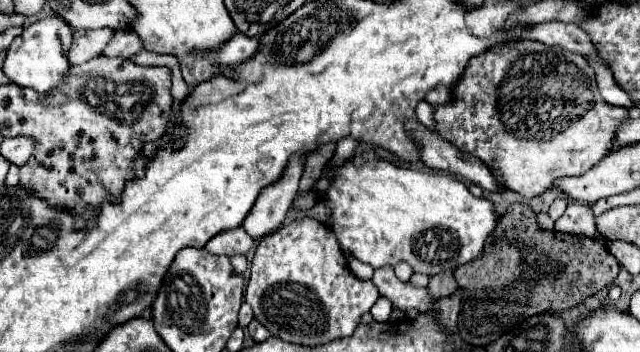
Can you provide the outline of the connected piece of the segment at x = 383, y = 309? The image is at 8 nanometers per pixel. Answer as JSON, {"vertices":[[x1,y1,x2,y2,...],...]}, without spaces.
{"vertices":[[379,297,379,301,371,307,371,315,375,321,387,321,391,315,391,309,393,309,391,301,387,297]]}

